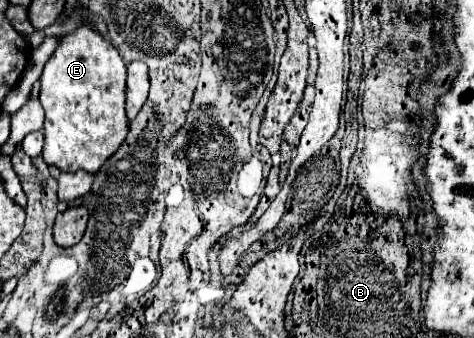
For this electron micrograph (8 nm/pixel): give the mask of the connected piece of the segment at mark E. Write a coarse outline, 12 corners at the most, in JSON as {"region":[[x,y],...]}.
{"region":[[88,25],[40,77],[44,151],[98,173],[128,135],[126,66]]}

